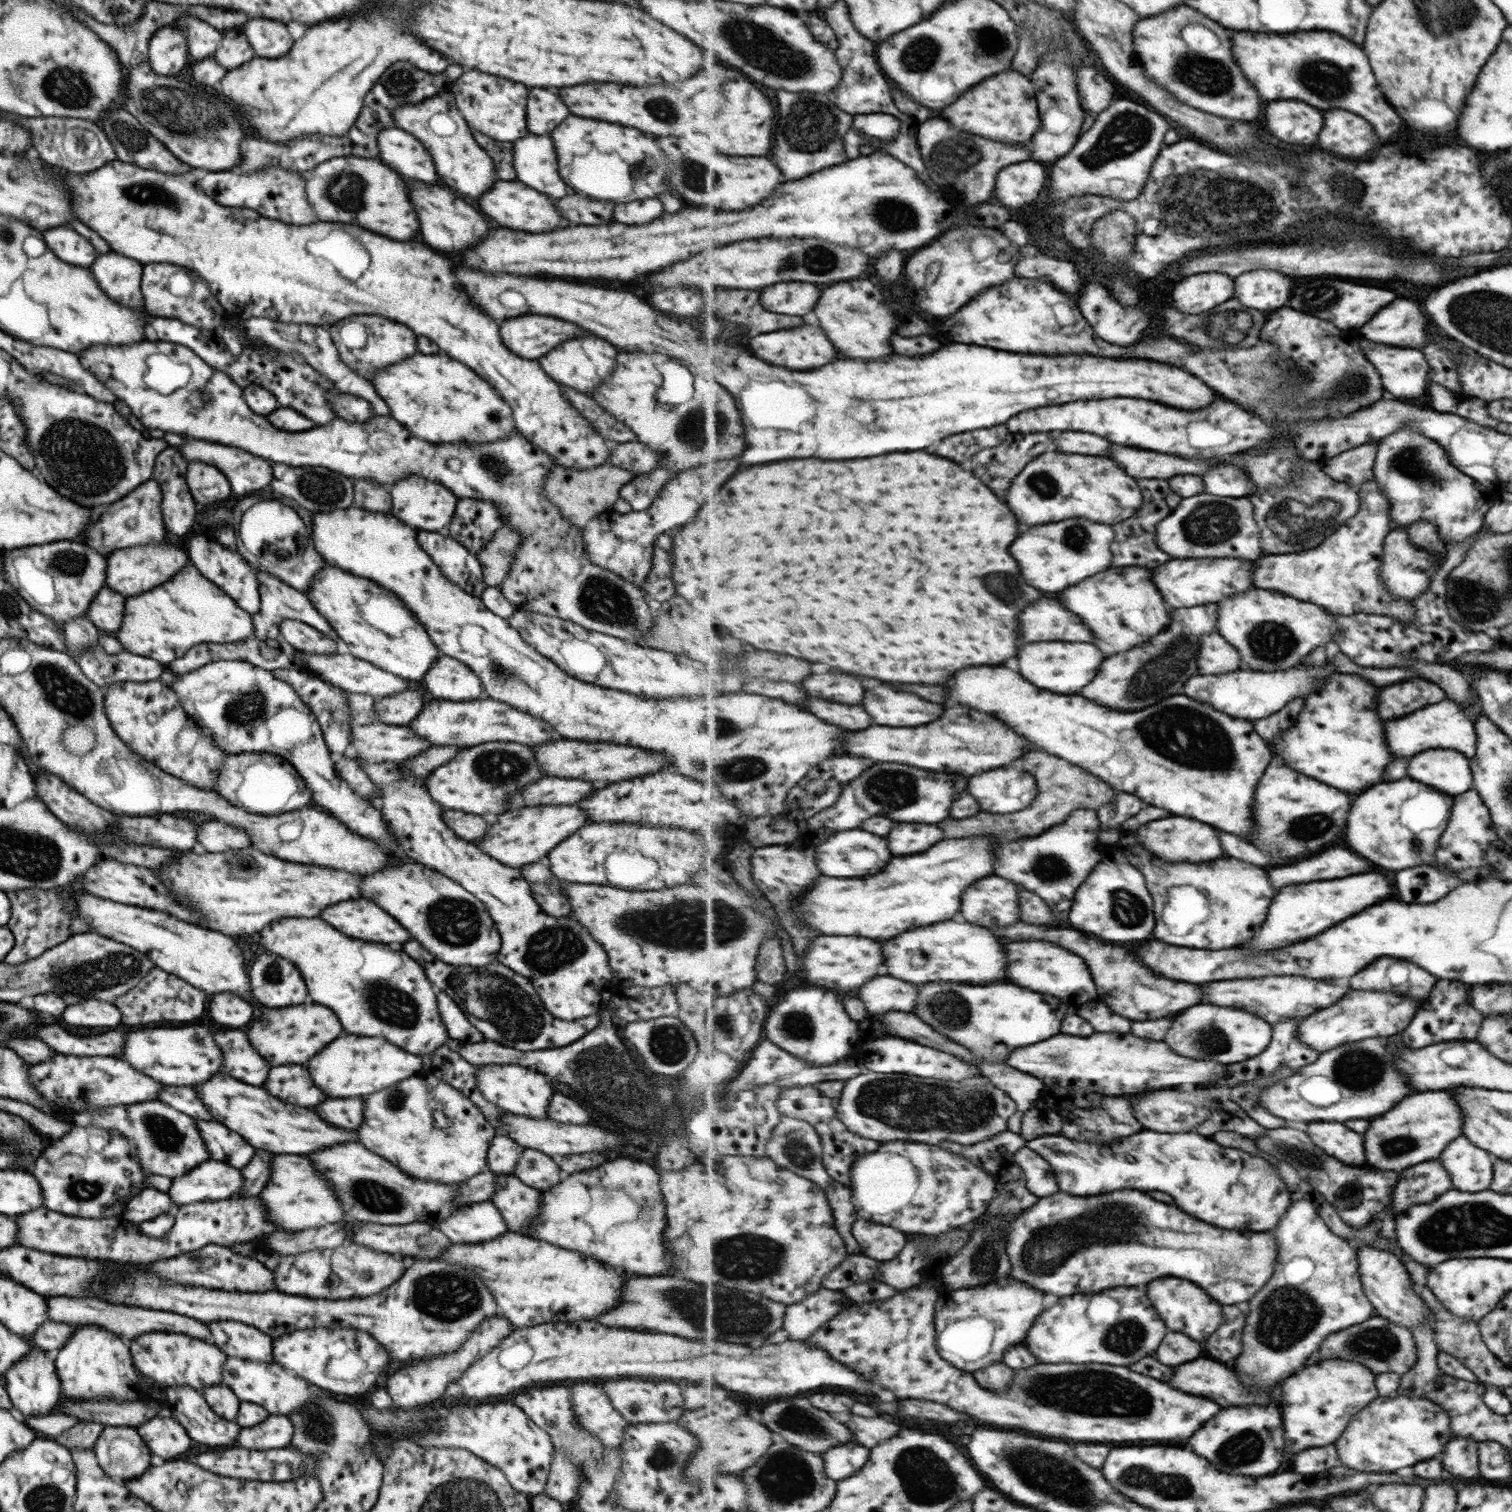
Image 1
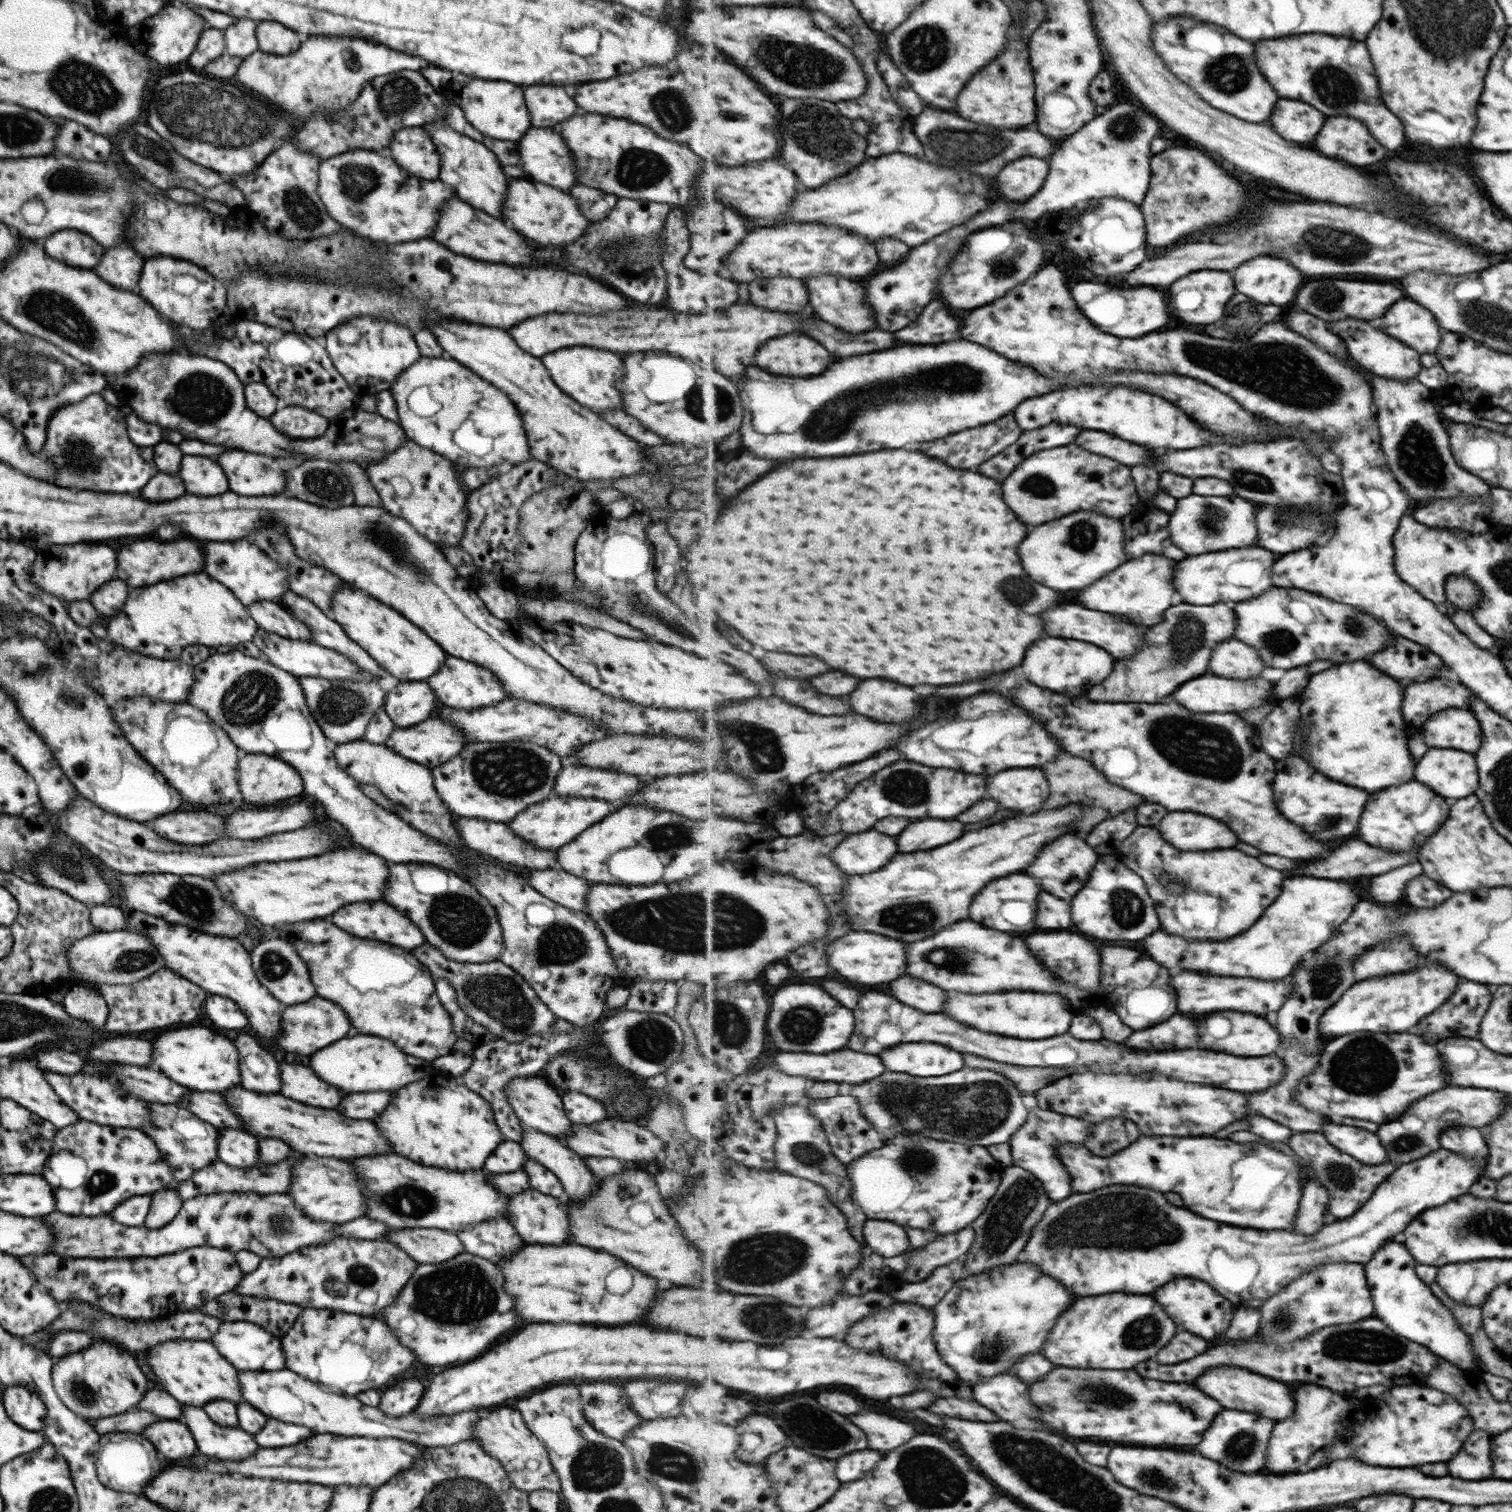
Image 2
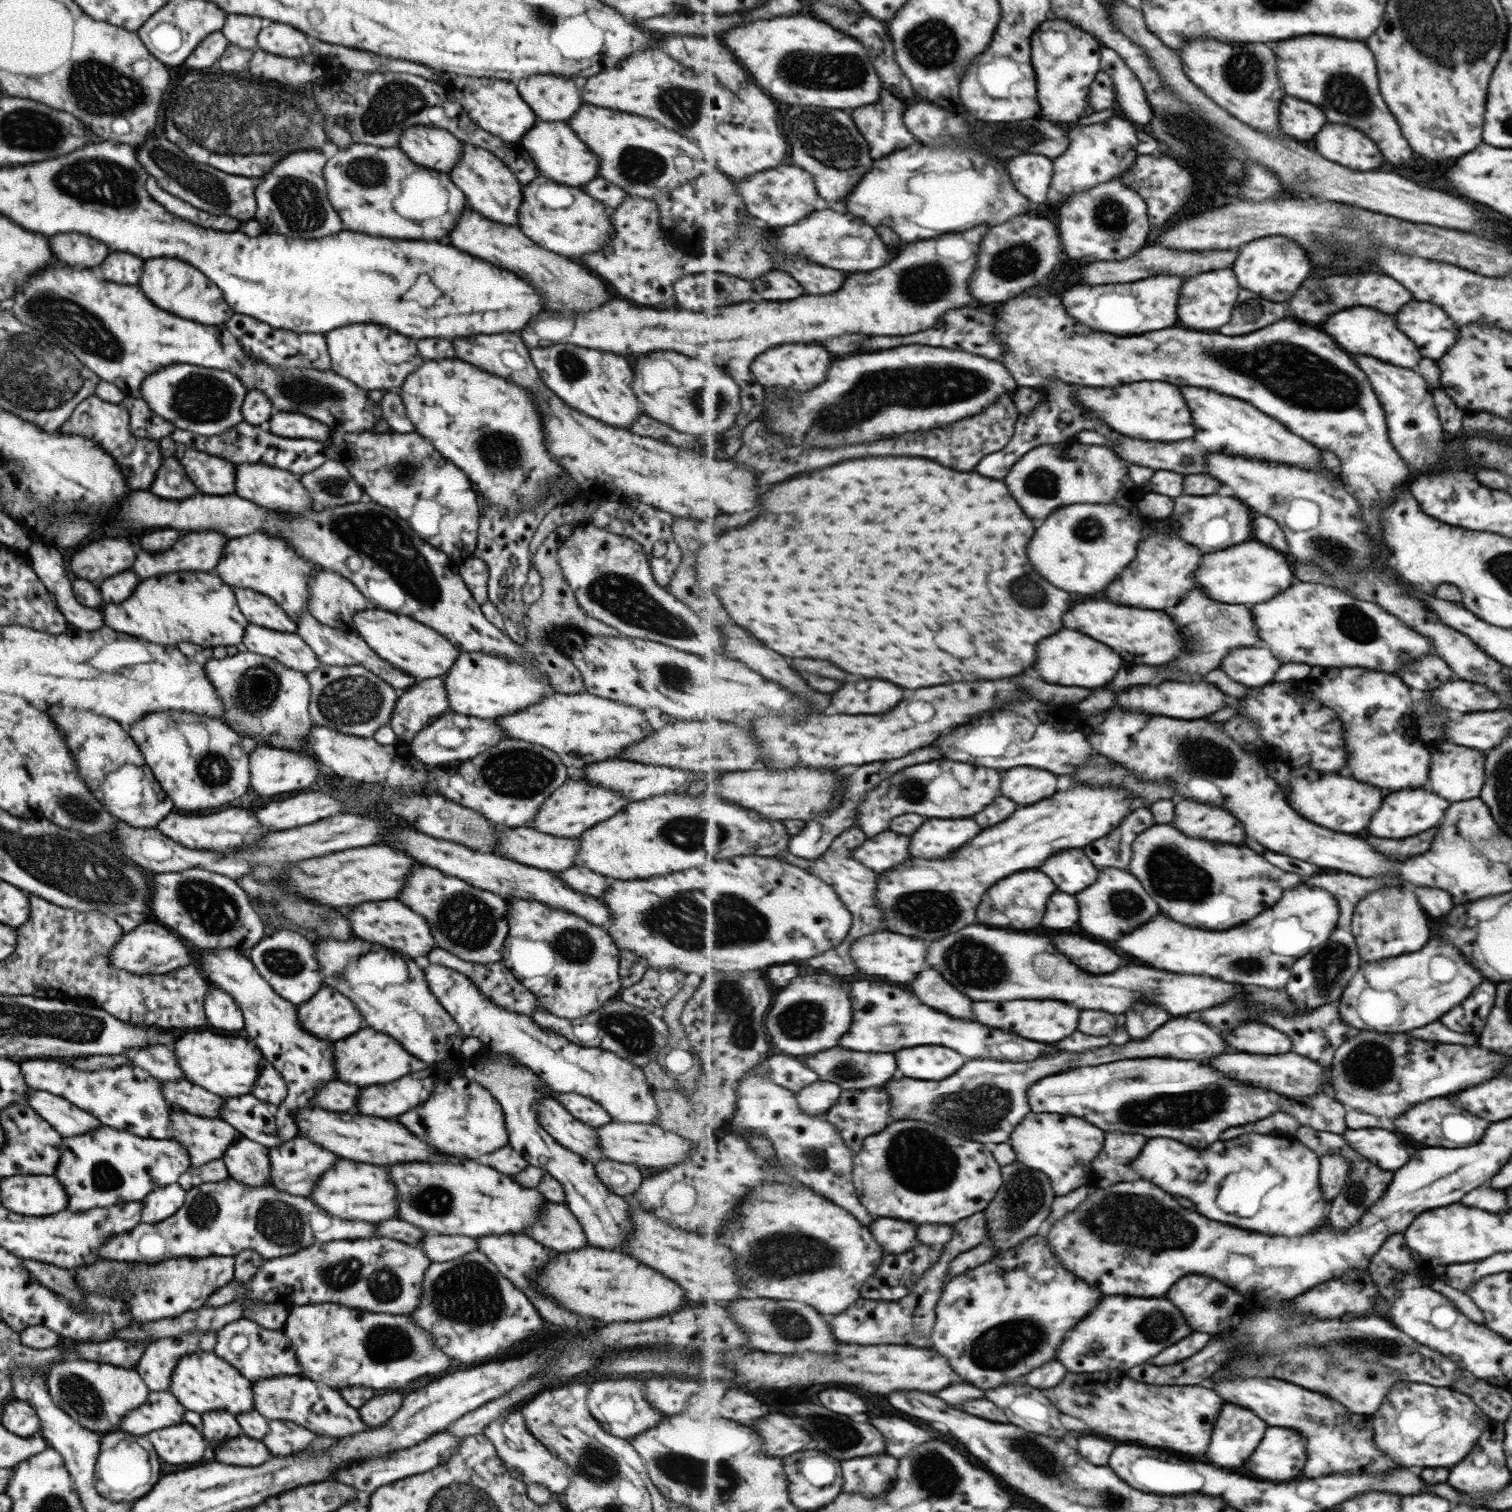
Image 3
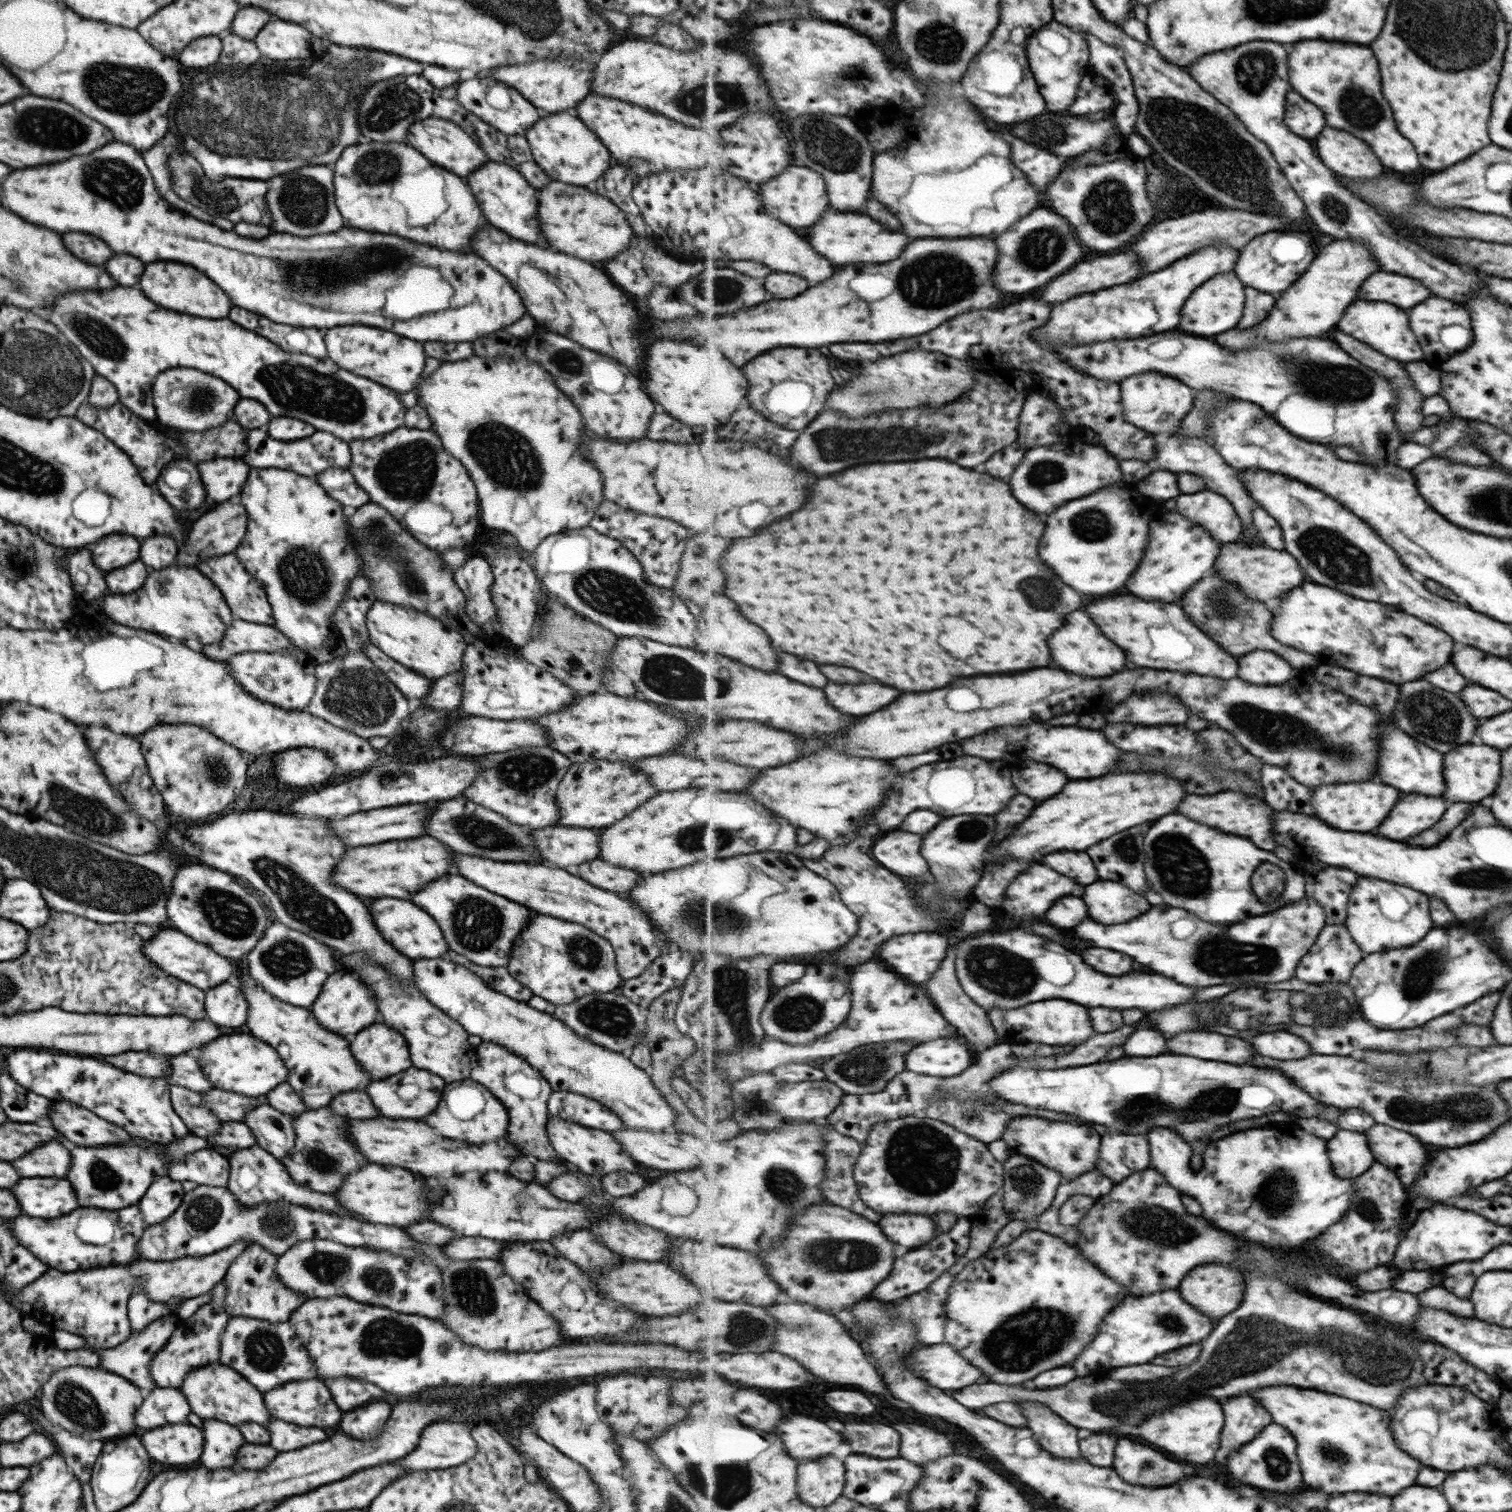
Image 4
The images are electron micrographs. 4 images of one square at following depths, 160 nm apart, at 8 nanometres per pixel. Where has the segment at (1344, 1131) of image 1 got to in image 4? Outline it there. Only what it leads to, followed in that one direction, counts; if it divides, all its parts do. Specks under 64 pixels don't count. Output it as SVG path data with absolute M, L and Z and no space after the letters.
M1375 1122L1364 1133L1368 1135L1372 1154L1374 1156L1377 1154L1374 1160L1386 1167L1389 1166L1388 1169L1399 1176L1405 1188L1415 1185L1419 1178L1417 1164L1421 1166L1421 1162L1427 1162L1429 1158L1427 1154L1433 1152L1433 1150L1427 1150L1431 1146L1424 1142L1417 1142L1419 1138L1416 1135Z

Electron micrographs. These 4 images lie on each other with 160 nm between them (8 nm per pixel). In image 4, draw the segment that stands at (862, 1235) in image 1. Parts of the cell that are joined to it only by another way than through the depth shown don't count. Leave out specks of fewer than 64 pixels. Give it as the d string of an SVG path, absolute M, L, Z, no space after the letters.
M887 1214L879 1224L893 1243L908 1250L931 1243L939 1236L937 1220L929 1215Z

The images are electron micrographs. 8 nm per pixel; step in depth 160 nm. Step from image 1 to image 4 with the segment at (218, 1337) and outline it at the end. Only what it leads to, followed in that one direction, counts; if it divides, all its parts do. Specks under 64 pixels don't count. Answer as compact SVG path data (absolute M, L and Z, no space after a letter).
M247 1316L229 1317L221 1334L218 1361L238 1372L261 1393L284 1382L316 1378L312 1359L288 1321L272 1323Z

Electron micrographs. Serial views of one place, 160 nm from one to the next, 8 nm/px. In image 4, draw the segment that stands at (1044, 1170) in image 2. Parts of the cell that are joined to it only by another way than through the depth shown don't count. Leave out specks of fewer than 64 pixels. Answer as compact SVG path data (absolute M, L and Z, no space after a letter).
M1037 1115L1016 1116L1002 1138L1015 1150L1042 1162L1062 1174L1062 1184L1067 1184L1082 1174L1095 1170L1099 1160L1102 1134L1091 1125L1070 1120L1051 1120Z

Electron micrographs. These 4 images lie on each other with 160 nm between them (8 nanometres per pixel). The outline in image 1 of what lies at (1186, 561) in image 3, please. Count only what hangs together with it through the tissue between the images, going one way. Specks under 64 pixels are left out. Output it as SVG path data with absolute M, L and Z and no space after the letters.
M1139 566L1111 568L1101 572L1069 588L1065 594L1061 592L1059 600L1085 622L1089 622L1089 626L1093 626L1093 634L1097 634L1095 644L1101 646L1105 656L1115 656L1135 646L1145 645L1151 638L1161 634L1172 618L1169 616L1169 606L1153 584L1153 570Z

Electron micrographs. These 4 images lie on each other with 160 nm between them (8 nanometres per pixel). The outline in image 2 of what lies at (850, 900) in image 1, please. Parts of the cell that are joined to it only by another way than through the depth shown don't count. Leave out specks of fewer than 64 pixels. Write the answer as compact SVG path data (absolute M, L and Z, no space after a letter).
M1071 804L1061 810L1047 810L1047 812L1037 812L1031 816L1017 816L1001 824L983 828L979 832L967 832L957 842L943 846L943 850L935 848L935 850L925 850L917 854L897 854L897 858L893 858L893 862L889 862L889 866L885 866L885 870L879 870L877 874L852 876L853 882L849 882L849 886L844 886L844 909L849 912L849 924L853 926L853 930L859 930L859 932L865 930L865 932L875 932L875 934L885 934L891 938L901 938L903 942L917 942L917 940L929 938L931 934L935 934L947 924L971 918L969 916L971 900L991 880L1003 878L1003 876L1009 876L1009 874L1015 874L1027 868L1037 858L1037 854L1041 852L1045 844L1063 836L1063 832L1069 834L1073 830L1071 824L1075 822L1075 818L1084 817L1081 810L1083 806Z

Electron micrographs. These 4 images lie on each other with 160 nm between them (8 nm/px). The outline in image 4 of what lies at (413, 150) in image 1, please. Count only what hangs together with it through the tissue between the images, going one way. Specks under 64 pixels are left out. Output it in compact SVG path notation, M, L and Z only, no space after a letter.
M429 117L421 122L414 122L408 128L405 143L422 154L429 162L462 178L487 161L481 147L477 146L476 139L472 138L471 134L463 132L459 126L451 124L447 118Z

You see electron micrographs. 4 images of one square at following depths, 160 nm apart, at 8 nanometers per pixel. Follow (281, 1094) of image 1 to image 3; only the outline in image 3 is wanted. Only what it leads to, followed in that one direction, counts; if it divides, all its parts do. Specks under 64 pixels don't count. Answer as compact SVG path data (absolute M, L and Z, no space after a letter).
M327 1082L317 1090L317 1106L329 1112L345 1112L351 1110L355 1106L355 1098L357 1098L357 1086L353 1084L343 1084L343 1082Z

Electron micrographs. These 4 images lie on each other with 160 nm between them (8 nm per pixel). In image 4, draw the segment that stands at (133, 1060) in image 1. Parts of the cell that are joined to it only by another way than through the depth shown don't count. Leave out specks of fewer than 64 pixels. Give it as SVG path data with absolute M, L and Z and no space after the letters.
M235 1033L218 1036L206 1042L194 1054L206 1079L219 1090L243 1096L263 1097L287 1078L287 1070L281 1066L281 1060L275 1054L275 1050L250 1034Z

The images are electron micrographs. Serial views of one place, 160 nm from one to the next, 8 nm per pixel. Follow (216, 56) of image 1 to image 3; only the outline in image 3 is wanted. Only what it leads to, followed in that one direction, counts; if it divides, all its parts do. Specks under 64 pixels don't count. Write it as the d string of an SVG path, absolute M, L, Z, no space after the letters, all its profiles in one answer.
M229 14L224 20L220 33L228 44L234 44L239 48L256 49L256 37L264 23L264 20L257 17Z

